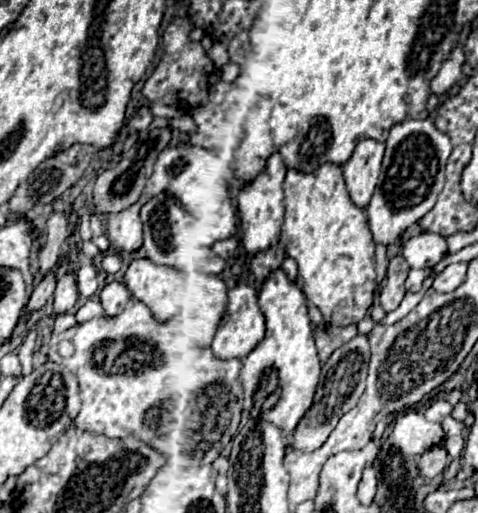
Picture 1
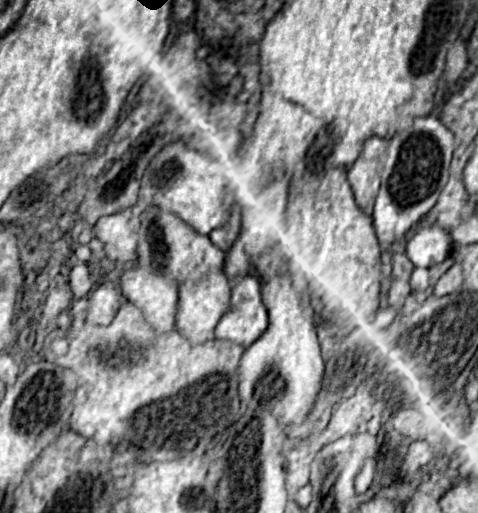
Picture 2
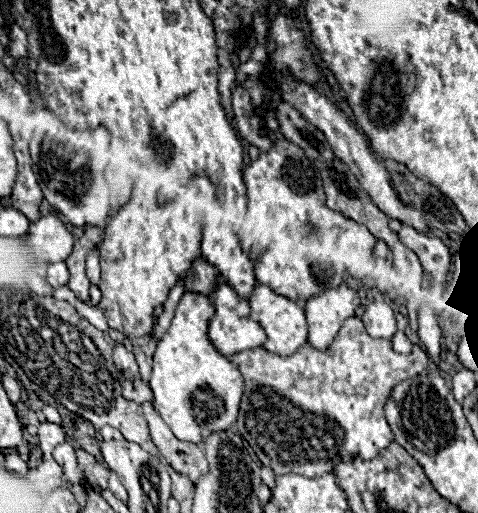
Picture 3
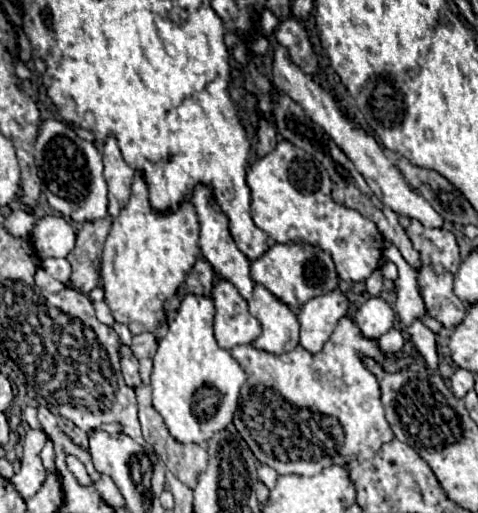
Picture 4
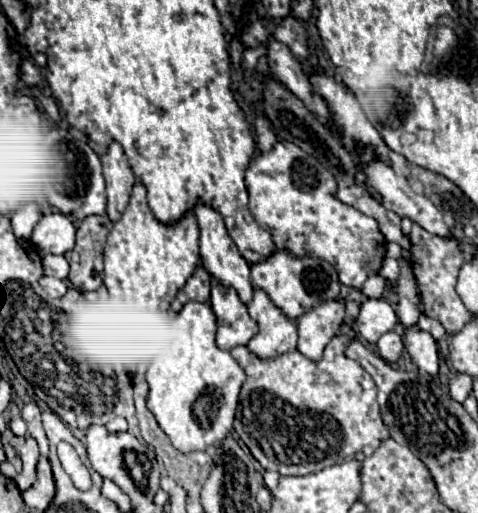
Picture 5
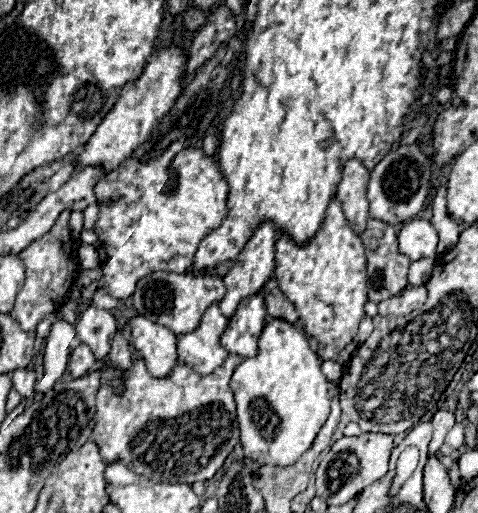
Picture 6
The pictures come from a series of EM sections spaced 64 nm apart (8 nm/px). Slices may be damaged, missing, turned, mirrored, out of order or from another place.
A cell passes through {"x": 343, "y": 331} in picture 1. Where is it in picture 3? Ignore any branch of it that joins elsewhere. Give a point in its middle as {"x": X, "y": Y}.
{"x": 143, "y": 349}

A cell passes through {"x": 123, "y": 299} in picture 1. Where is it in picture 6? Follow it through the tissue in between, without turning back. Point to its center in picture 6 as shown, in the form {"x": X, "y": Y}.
{"x": 97, "y": 328}

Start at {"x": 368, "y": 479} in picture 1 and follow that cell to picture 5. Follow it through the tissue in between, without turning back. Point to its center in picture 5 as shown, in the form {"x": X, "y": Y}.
{"x": 111, "y": 491}

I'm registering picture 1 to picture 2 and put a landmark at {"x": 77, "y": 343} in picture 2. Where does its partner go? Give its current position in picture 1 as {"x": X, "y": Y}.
{"x": 83, "y": 344}

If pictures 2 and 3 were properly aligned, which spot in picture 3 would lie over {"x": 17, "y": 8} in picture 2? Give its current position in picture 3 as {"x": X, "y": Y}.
{"x": 465, "y": 0}

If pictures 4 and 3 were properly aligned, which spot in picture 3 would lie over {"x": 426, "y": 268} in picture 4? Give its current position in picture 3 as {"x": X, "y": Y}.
{"x": 422, "y": 276}

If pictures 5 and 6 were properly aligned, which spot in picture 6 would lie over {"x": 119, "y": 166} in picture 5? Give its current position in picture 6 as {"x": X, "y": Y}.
{"x": 354, "y": 174}

